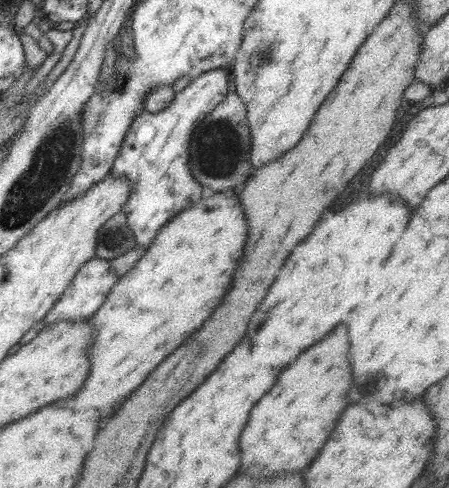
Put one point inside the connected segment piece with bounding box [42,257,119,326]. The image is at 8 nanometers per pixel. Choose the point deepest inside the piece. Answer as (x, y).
(85, 293)

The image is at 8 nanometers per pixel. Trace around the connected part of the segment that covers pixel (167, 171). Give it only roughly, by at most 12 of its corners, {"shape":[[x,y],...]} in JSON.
{"shape":[[228,67],[139,112],[110,168],[131,191],[135,246],[205,191],[189,143],[229,92]]}

